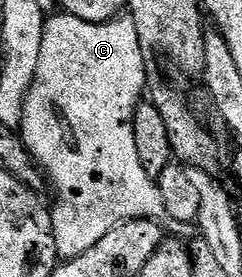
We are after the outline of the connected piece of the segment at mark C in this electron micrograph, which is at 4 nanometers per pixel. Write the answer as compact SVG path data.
M50 16L46 19L44 36L40 44L40 60L36 60L34 79L28 88L26 99L22 101L20 137L48 182L54 185L54 202L52 201L50 219L56 240L56 252L59 259L65 260L80 256L80 252L88 252L88 248L92 248L92 244L96 244L96 240L104 240L104 236L108 236L108 232L112 232L112 228L116 228L122 222L133 218L148 218L164 211L164 200L160 200L160 188L155 179L150 178L148 172L144 172L144 168L140 165L140 155L136 152L136 140L132 136L134 109L138 107L139 102L143 101L142 89L146 86L146 58L142 55L144 47L138 40L134 19L129 16L119 16L113 18L111 22L89 22L69 16L53 17Z

